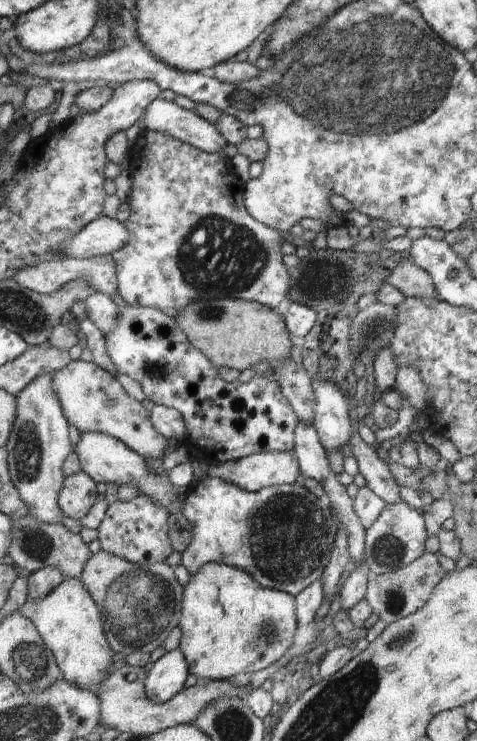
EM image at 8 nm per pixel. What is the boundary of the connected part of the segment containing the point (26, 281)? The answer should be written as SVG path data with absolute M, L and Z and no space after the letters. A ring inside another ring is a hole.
M101 255L90 259L65 259L64 261L47 261L21 269L12 278L19 286L32 290L39 294L51 294L58 288L65 286L68 282L77 279L84 280L96 292L103 293L108 297L119 294L117 267L112 255Z

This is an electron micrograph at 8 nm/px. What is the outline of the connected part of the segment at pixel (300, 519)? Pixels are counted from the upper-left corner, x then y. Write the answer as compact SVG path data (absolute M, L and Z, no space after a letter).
M207 477L193 481L187 488L182 514L192 524L192 541L182 552L181 565L194 575L207 563L229 565L246 572L264 589L273 589L296 597L304 588L316 583L326 569L337 536L337 524L327 501L318 499L297 482L275 485L249 492L222 481Z

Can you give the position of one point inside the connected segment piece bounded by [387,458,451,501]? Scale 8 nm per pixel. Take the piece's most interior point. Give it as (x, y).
(421, 479)

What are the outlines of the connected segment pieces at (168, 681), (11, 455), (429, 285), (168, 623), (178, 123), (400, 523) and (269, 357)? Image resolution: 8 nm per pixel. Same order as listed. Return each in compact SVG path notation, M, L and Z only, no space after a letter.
M179 649L168 651L146 669L145 694L154 703L164 703L191 683L189 667Z
M43 373L17 396L16 421L4 448L8 452L6 471L10 476L13 488L25 503L28 515L42 523L60 525L65 517L57 502L59 491L65 480L62 466L73 449L69 438L68 422L64 417L58 398L53 392L53 374Z
M408 259L398 263L393 272L385 276L386 282L406 297L431 297L440 299L432 278L422 268Z
M102 550L97 554L91 554L80 580L96 607L101 611L105 638L113 652L152 653L159 646L163 647L171 630L179 624L183 588L177 582L174 570L168 564L154 563L152 566L139 566Z
M162 98L147 106L138 125L143 132L165 133L212 155L222 155L228 146L215 124L207 122L195 111L185 110L174 101L167 102Z
M401 501L387 504L381 516L365 529L365 562L372 575L381 576L397 572L400 568L410 565L425 554L425 543L428 534L423 514Z
M244 299L200 300L191 303L187 308L175 312L175 314L174 320L182 333L186 334L187 340L198 351L201 351L215 368L227 367L242 373L260 363L266 363L272 367L271 370L276 371L291 358L293 344L281 316L275 310L258 302Z

